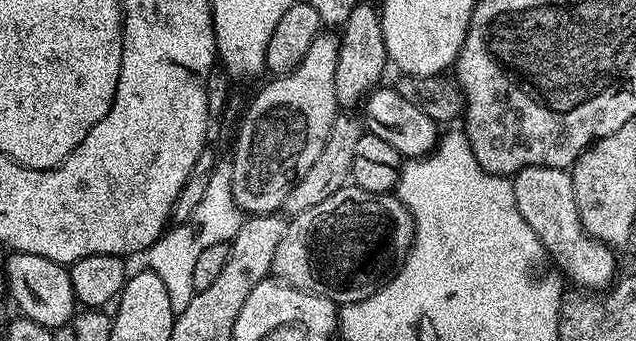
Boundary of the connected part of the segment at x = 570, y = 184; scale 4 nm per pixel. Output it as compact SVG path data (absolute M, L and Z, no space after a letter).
M528 166L514 173L512 177L514 185L513 207L518 207L518 212L522 215L521 223L527 228L531 228L538 236L543 249L554 258L562 270L561 275L567 281L571 280L578 290L606 290L615 283L614 276L614 256L611 245L604 244L600 240L595 240L589 236L582 228L580 214L578 213L578 203L574 197L574 178L565 168L553 168L552 166Z

